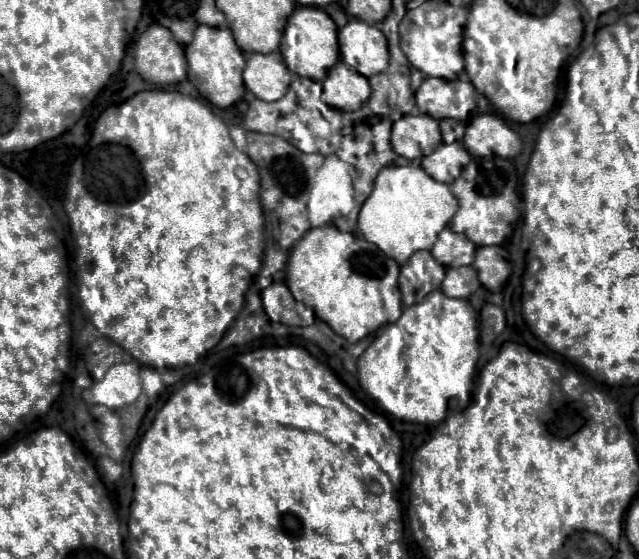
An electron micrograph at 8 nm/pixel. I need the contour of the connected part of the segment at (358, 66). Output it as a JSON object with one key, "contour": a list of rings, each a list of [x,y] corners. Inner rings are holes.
{"contour":[[[349,20],[339,30],[341,60],[363,76],[385,72],[389,50],[383,32],[363,20]]]}

